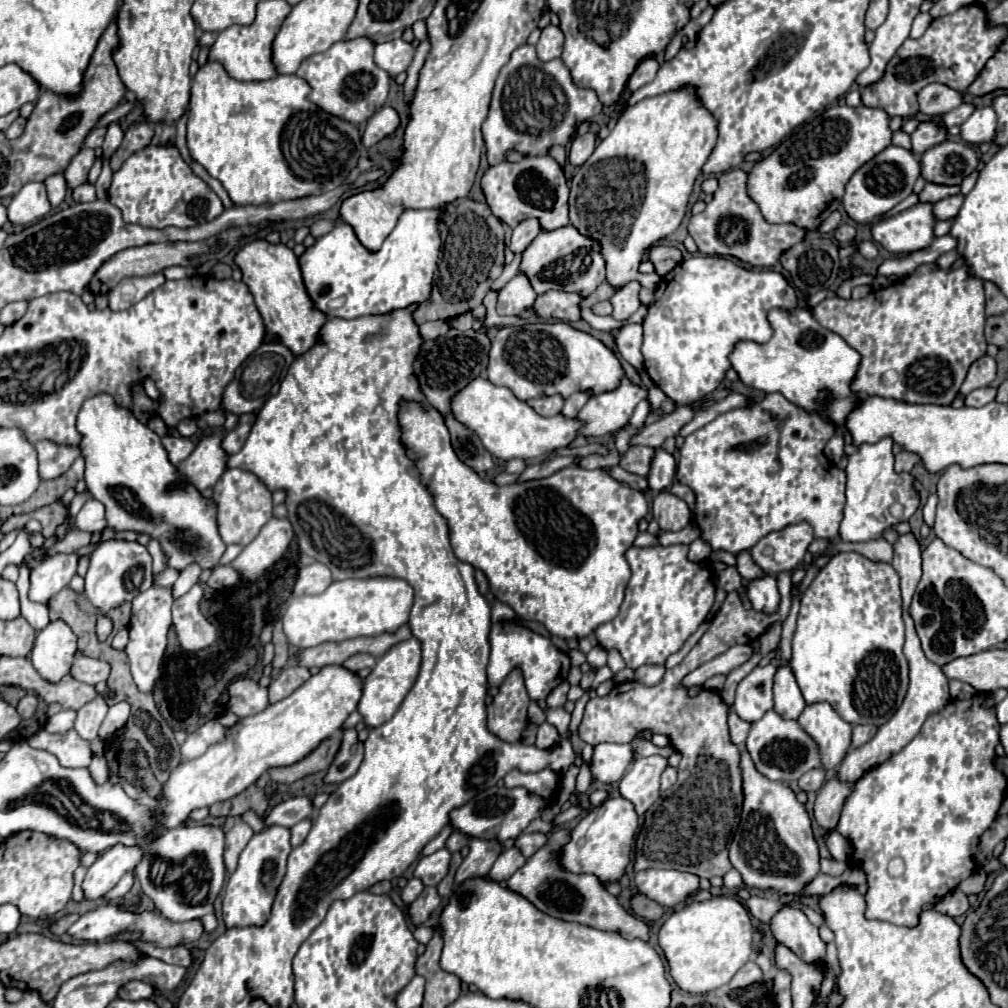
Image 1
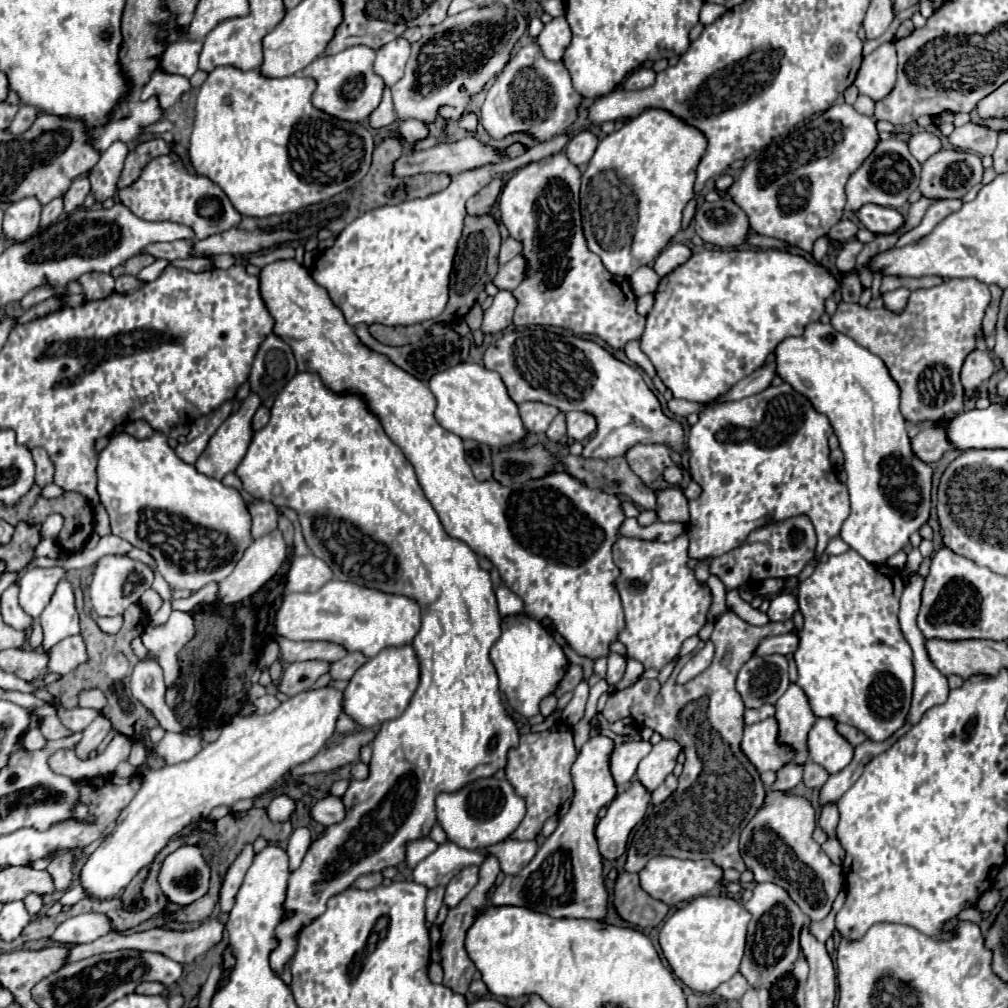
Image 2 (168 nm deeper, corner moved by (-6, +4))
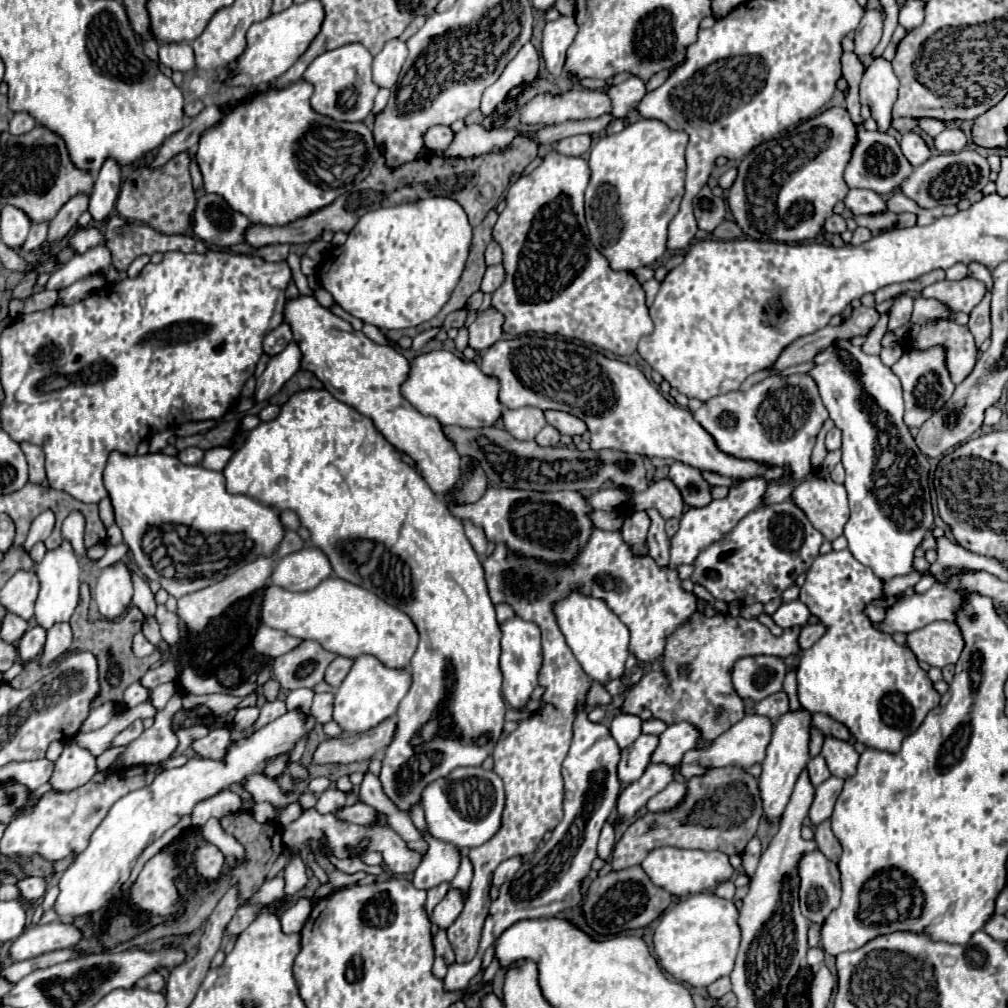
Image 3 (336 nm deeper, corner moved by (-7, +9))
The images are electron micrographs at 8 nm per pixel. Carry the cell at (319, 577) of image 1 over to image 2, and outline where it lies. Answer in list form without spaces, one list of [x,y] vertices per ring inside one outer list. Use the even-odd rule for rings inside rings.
[[[294,557],[286,577],[286,591],[318,591],[330,579],[332,569],[320,557]]]

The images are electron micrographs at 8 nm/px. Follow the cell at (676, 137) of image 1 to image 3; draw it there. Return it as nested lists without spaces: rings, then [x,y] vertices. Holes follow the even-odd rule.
[[[639,120],[635,124],[625,126],[623,132],[601,138],[589,156],[591,182],[585,192],[585,212],[587,212],[587,228],[591,234],[593,246],[609,260],[613,270],[633,272],[641,266],[651,266],[657,258],[665,254],[667,244],[667,226],[673,216],[679,212],[679,204],[683,198],[683,182],[685,182],[685,134],[669,130],[663,122],[657,120]]]

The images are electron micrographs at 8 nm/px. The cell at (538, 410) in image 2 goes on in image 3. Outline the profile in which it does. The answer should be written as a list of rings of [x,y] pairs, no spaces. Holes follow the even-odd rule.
[[[525,406],[517,410],[503,410],[503,426],[517,440],[533,440],[539,430],[547,424],[541,410]]]

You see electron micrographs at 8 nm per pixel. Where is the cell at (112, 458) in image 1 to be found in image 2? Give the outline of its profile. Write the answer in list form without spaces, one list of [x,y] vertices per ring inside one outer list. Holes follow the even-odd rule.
[[[108,433],[108,445],[104,451],[100,451],[98,455],[98,495],[100,495],[100,503],[106,507],[108,511],[108,517],[110,517],[110,527],[112,527],[112,533],[130,541],[134,547],[140,547],[144,551],[148,551],[156,563],[158,563],[158,571],[162,573],[162,577],[170,583],[170,587],[176,591],[176,589],[190,589],[190,591],[198,591],[200,587],[204,587],[206,583],[220,583],[224,581],[234,565],[238,563],[240,555],[244,553],[244,547],[248,547],[248,543],[252,543],[252,537],[250,537],[250,515],[248,515],[248,509],[246,509],[246,503],[244,499],[240,497],[240,493],[234,489],[234,487],[226,487],[222,485],[218,479],[212,479],[212,477],[206,477],[202,473],[198,473],[194,469],[194,465],[190,463],[184,463],[182,459],[176,457],[174,449],[168,445],[168,439],[164,433],[156,433],[156,437],[148,437],[148,439],[136,439],[128,433]]]

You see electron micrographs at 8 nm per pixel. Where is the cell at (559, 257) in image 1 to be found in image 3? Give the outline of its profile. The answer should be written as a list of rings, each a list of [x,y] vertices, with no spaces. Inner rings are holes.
[[[501,264],[489,266],[487,272],[485,272],[485,276],[483,276],[483,280],[481,280],[481,292],[489,292],[491,294],[493,290],[497,290],[501,286],[503,280],[505,280],[503,266]]]

